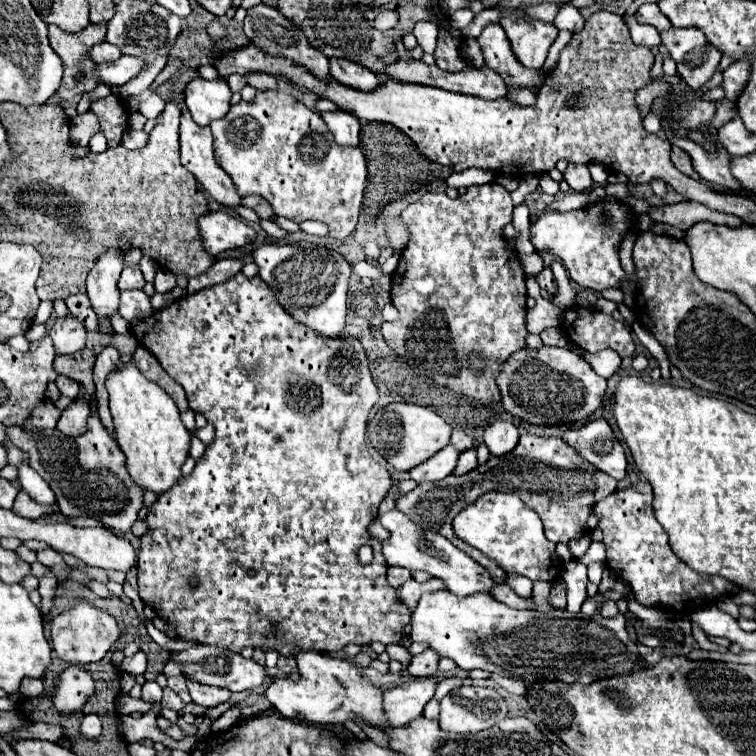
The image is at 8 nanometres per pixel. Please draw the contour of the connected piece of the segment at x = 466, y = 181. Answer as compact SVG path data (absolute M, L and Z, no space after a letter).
M468 169L468 171L462 171L462 173L452 173L446 179L446 185L458 189L458 187L486 185L486 183L492 183L494 179L496 179L496 173L490 171L490 169Z

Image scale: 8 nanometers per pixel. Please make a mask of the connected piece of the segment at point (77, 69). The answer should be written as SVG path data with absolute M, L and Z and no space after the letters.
M90 23L88 27L84 27L82 31L78 33L68 33L68 31L62 31L60 27L56 25L50 25L50 43L52 43L52 49L60 55L60 59L64 61L64 79L62 79L62 85L60 85L60 91L56 93L56 97L60 97L62 101L68 101L76 95L82 95L82 93L88 93L96 87L96 77L94 77L94 61L90 59L88 51L96 45L96 43L102 43L104 41L104 35L106 35L106 23Z

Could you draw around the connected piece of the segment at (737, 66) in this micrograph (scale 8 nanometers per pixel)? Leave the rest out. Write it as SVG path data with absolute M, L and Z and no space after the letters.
M738 59L736 63L732 63L726 71L724 71L724 85L722 89L726 91L726 99L736 101L736 97L742 93L744 85L748 83L752 71L752 61L750 59Z

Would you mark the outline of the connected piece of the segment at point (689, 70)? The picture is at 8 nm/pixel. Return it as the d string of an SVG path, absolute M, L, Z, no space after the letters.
M672 27L662 33L662 43L676 61L678 75L692 89L700 89L714 75L722 59L722 51L712 47L706 35L696 27Z

